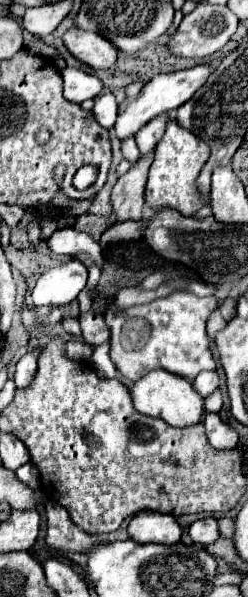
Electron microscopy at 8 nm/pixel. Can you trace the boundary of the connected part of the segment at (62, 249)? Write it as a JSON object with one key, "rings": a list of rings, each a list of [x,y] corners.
{"rings":[[[65,227],[55,231],[49,239],[47,239],[47,247],[51,251],[51,239],[53,239],[53,255],[73,255],[73,253],[81,253],[85,251],[99,267],[103,265],[103,251],[101,245],[97,241],[93,241],[93,237],[89,237],[87,233],[75,231],[73,227]]]}

